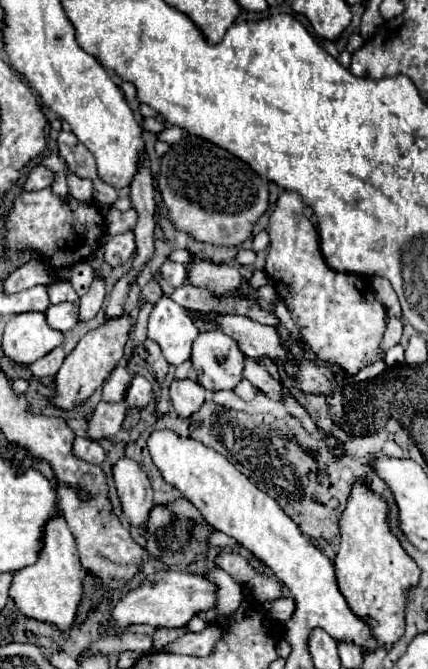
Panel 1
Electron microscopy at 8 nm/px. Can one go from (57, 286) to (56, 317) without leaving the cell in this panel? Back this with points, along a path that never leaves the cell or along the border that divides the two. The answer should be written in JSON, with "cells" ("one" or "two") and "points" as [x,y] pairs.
{"cells":"two","points":[[50,304],[56,305],[64,302],[78,304]]}

